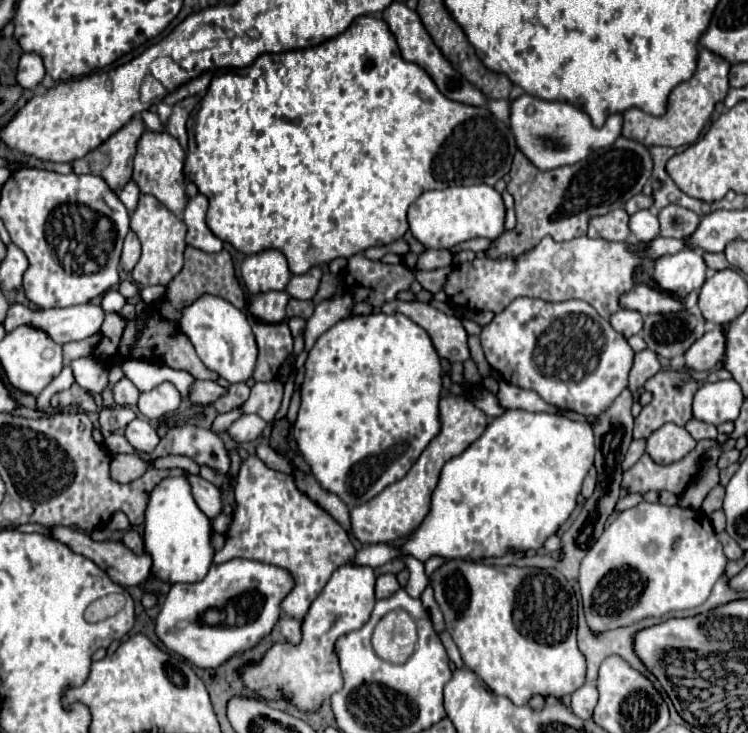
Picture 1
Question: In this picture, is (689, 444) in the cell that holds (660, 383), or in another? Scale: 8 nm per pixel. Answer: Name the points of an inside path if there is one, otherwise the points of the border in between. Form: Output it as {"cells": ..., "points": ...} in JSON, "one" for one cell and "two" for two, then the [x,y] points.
{"cells":"two","points":[[646,439],[649,436],[651,436],[651,434],[655,432],[655,430],[661,428],[663,424],[668,424],[669,422],[685,427]]}

